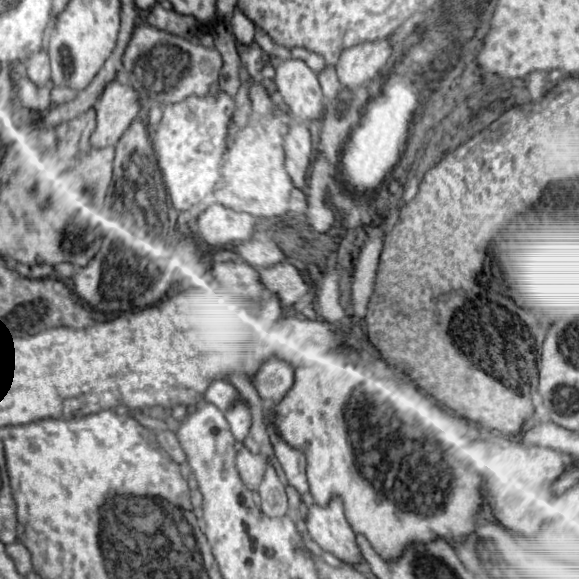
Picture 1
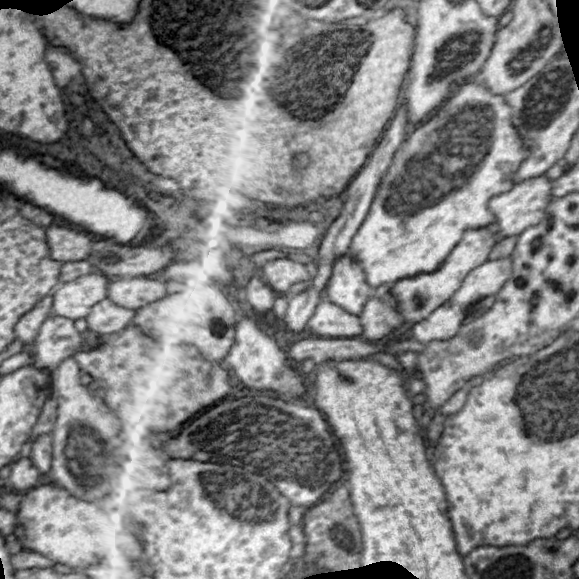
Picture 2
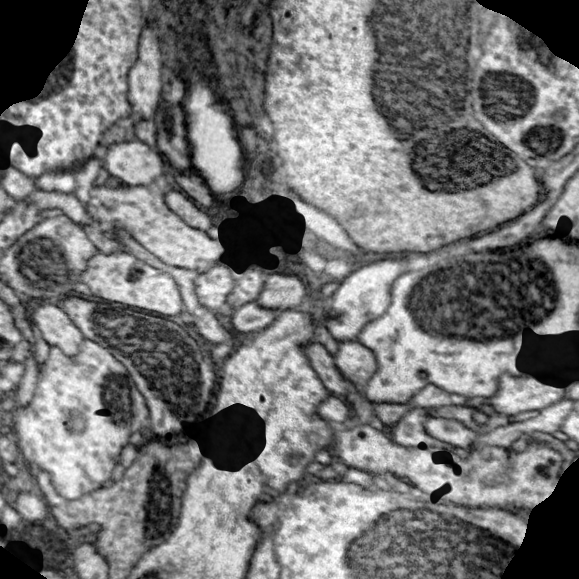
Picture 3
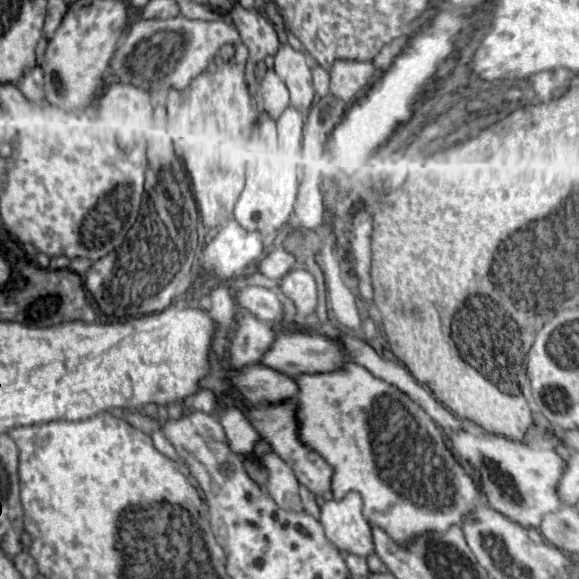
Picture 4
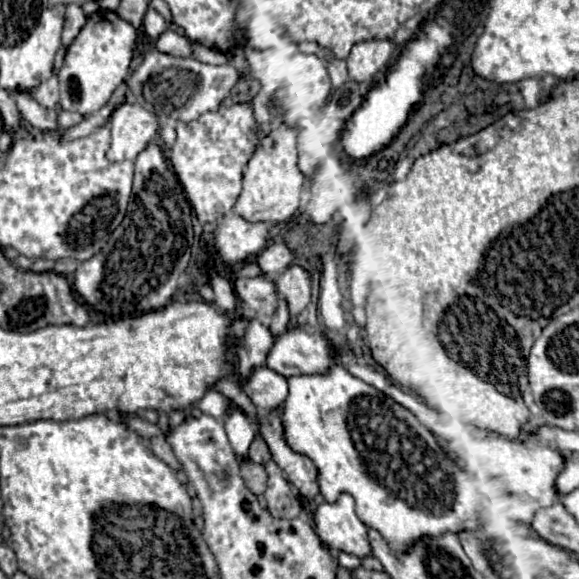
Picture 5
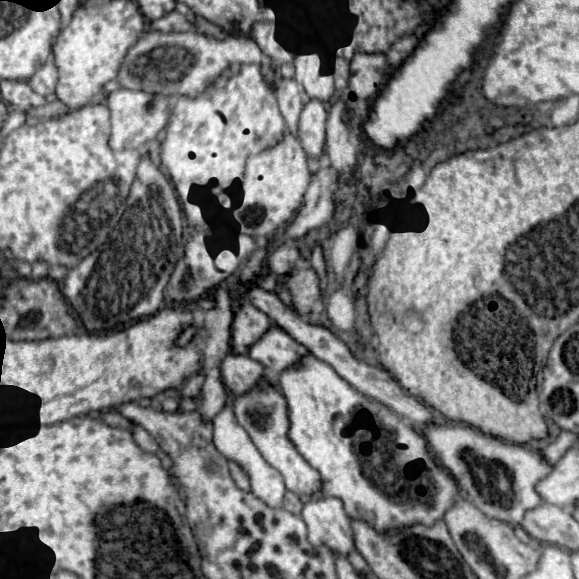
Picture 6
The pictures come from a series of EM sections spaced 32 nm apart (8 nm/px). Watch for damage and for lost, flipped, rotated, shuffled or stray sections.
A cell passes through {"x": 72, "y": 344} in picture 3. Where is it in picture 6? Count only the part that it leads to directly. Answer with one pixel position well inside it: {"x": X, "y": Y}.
{"x": 138, "y": 119}

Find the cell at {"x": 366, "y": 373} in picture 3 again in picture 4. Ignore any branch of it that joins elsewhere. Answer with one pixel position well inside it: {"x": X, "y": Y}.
{"x": 262, "y": 384}

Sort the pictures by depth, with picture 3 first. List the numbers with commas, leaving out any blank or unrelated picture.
3, 1, 5, 4, 2, 6

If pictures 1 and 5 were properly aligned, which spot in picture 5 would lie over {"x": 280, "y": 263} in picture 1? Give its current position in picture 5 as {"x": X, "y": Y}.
{"x": 287, "y": 267}

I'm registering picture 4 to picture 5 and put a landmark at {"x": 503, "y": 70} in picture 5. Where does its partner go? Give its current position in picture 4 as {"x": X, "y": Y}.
{"x": 513, "y": 65}

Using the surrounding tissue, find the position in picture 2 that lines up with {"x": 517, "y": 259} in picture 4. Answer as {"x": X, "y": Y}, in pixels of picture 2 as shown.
{"x": 235, "y": 76}

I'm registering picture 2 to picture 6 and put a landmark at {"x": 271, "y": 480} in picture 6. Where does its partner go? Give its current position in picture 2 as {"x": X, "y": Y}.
{"x": 481, "y": 275}

